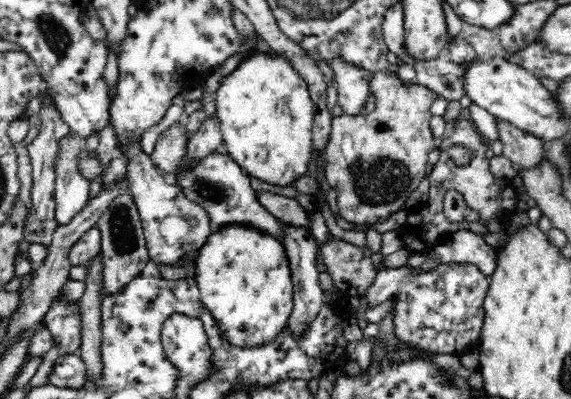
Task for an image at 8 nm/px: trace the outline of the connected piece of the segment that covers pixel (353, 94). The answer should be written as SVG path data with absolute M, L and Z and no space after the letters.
M334 60L331 68L338 83L337 103L344 110L346 116L358 116L364 111L369 99L369 85L371 71L362 70L354 64Z

